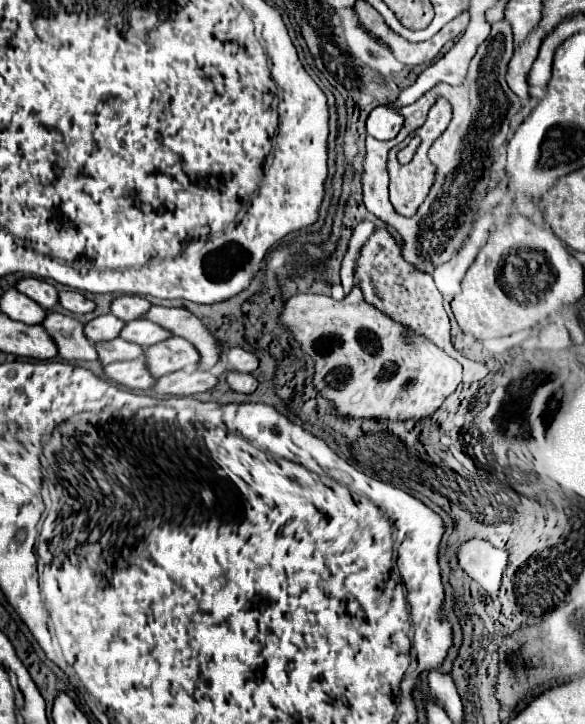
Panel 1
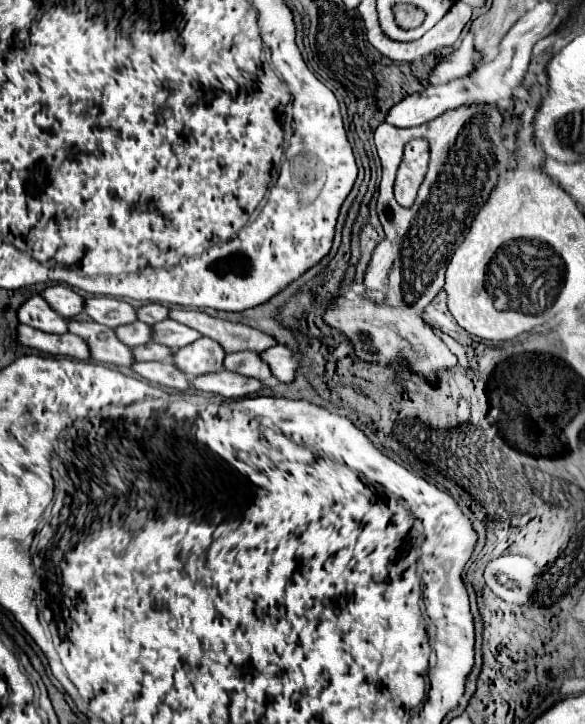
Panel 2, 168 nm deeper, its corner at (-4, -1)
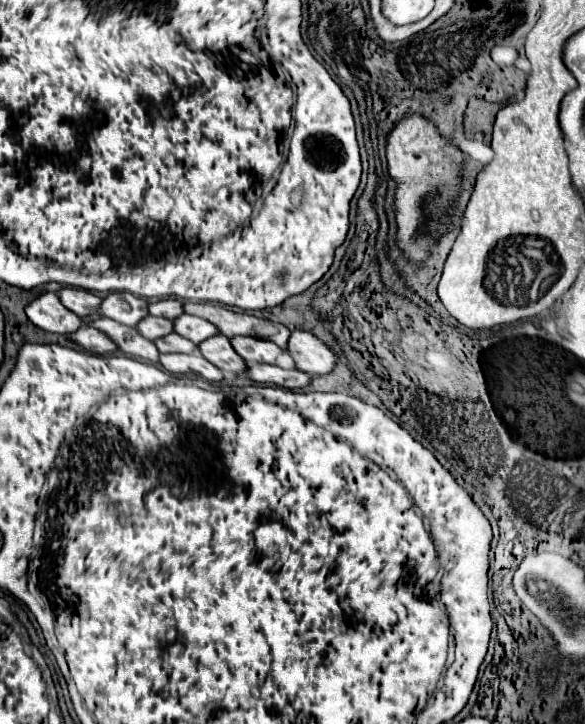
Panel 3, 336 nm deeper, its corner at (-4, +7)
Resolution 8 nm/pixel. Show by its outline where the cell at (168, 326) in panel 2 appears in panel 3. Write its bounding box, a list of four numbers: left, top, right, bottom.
[173,313,217,343]

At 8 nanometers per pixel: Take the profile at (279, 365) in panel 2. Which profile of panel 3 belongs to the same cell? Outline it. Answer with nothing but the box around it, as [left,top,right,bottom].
[287,331,337,375]

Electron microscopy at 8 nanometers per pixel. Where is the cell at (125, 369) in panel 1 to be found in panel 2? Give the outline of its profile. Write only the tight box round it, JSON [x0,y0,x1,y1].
[133,361,191,391]

